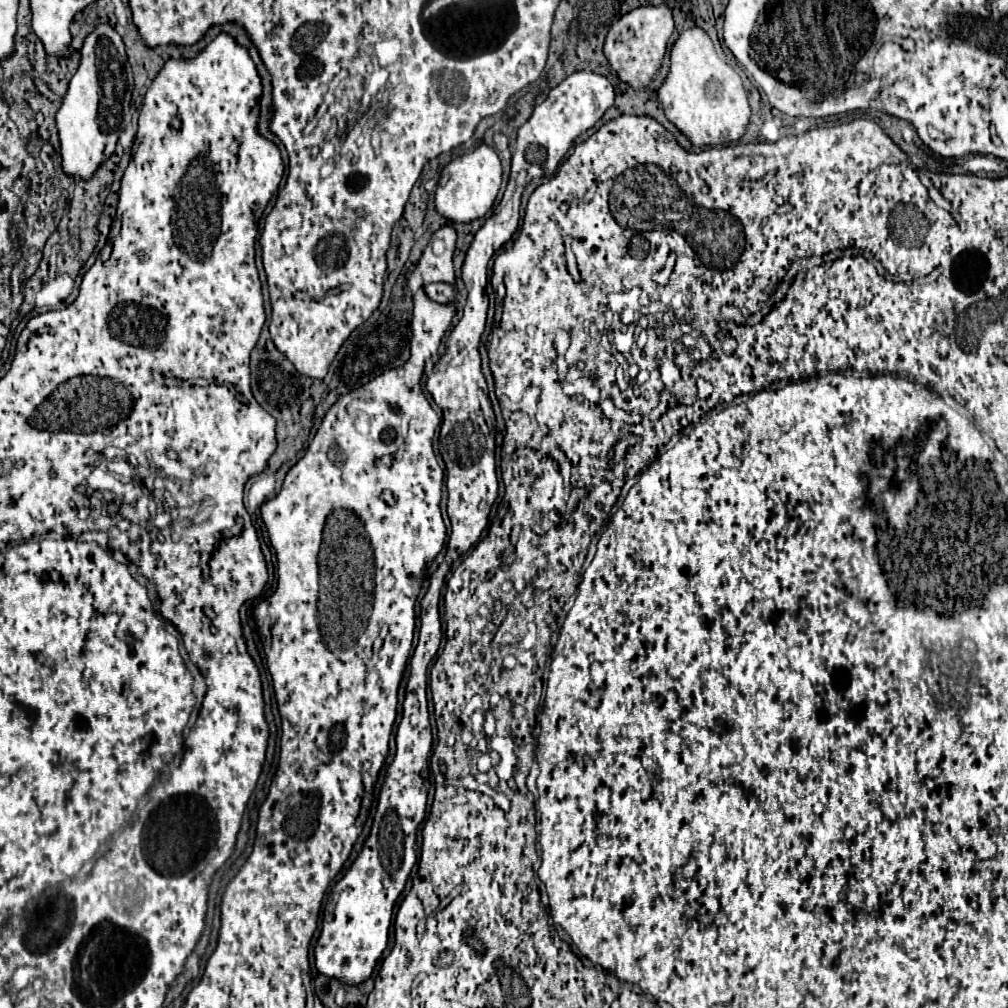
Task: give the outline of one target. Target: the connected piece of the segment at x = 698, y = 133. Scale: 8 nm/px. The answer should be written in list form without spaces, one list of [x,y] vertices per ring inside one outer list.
[[[702,28],[680,32],[670,50],[670,70],[658,88],[658,102],[666,118],[676,124],[694,146],[720,146],[736,142],[750,120],[748,96],[740,76],[714,50],[710,36]]]

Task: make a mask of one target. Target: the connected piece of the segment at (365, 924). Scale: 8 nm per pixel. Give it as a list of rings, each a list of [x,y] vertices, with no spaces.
[[[420,612],[420,638],[410,660],[410,680],[402,704],[402,720],[396,730],[396,756],[388,764],[378,794],[372,830],[352,866],[332,886],[328,896],[322,932],[314,946],[316,968],[320,974],[338,978],[348,984],[366,980],[378,958],[388,946],[392,912],[404,884],[416,864],[416,830],[426,816],[430,788],[429,758],[432,752],[432,728],[426,702],[426,672],[440,648],[442,626],[440,614]]]

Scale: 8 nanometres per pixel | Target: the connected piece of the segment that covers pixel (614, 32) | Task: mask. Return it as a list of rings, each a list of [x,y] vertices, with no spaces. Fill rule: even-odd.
[[[646,4],[636,10],[630,10],[626,16],[622,16],[608,32],[604,54],[610,62],[610,66],[618,72],[622,82],[634,82],[640,80],[642,84],[648,84],[652,76],[656,76],[660,68],[660,60],[666,52],[666,42],[674,30],[672,12],[666,4]]]

